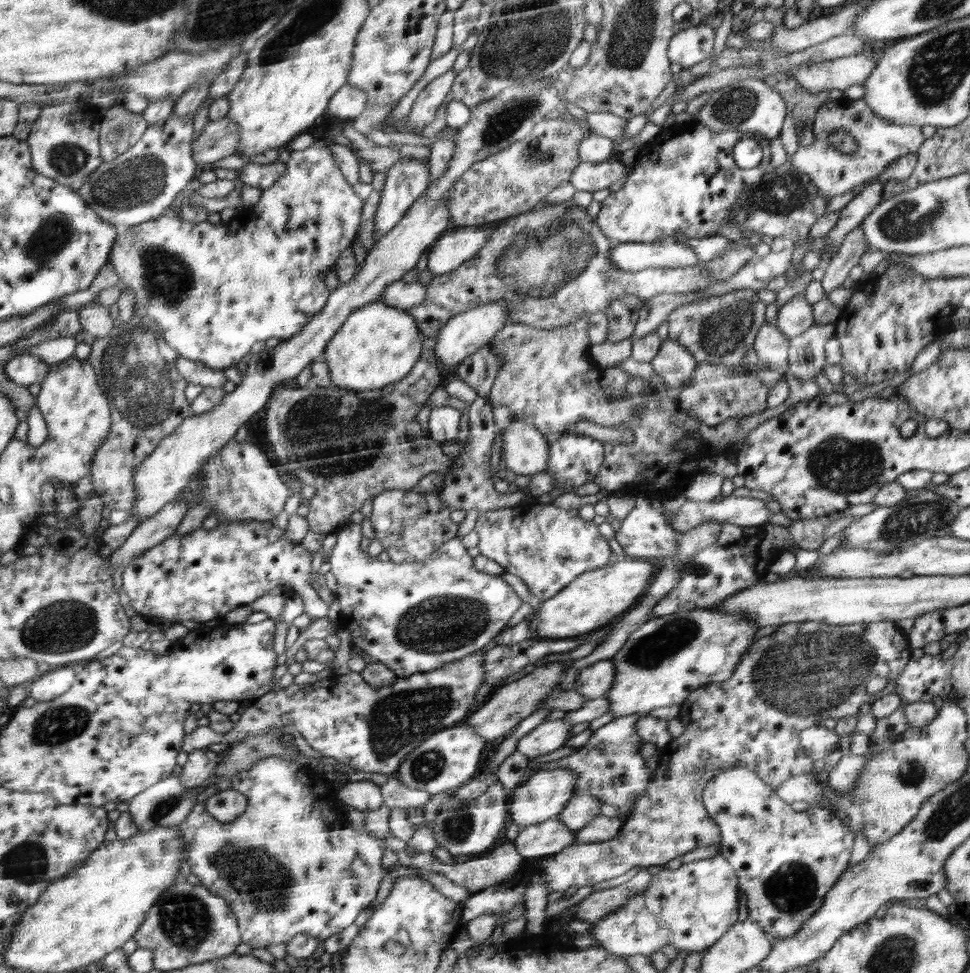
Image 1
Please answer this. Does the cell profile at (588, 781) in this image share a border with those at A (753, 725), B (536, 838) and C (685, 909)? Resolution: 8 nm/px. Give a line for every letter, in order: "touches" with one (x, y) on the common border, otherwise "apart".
A: touches (646, 788)
B: apart
C: apart

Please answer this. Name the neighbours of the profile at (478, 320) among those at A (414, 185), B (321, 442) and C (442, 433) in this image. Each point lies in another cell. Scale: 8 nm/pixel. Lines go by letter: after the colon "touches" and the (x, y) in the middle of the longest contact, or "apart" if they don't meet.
A: apart
B: touches (437, 358)
C: apart

